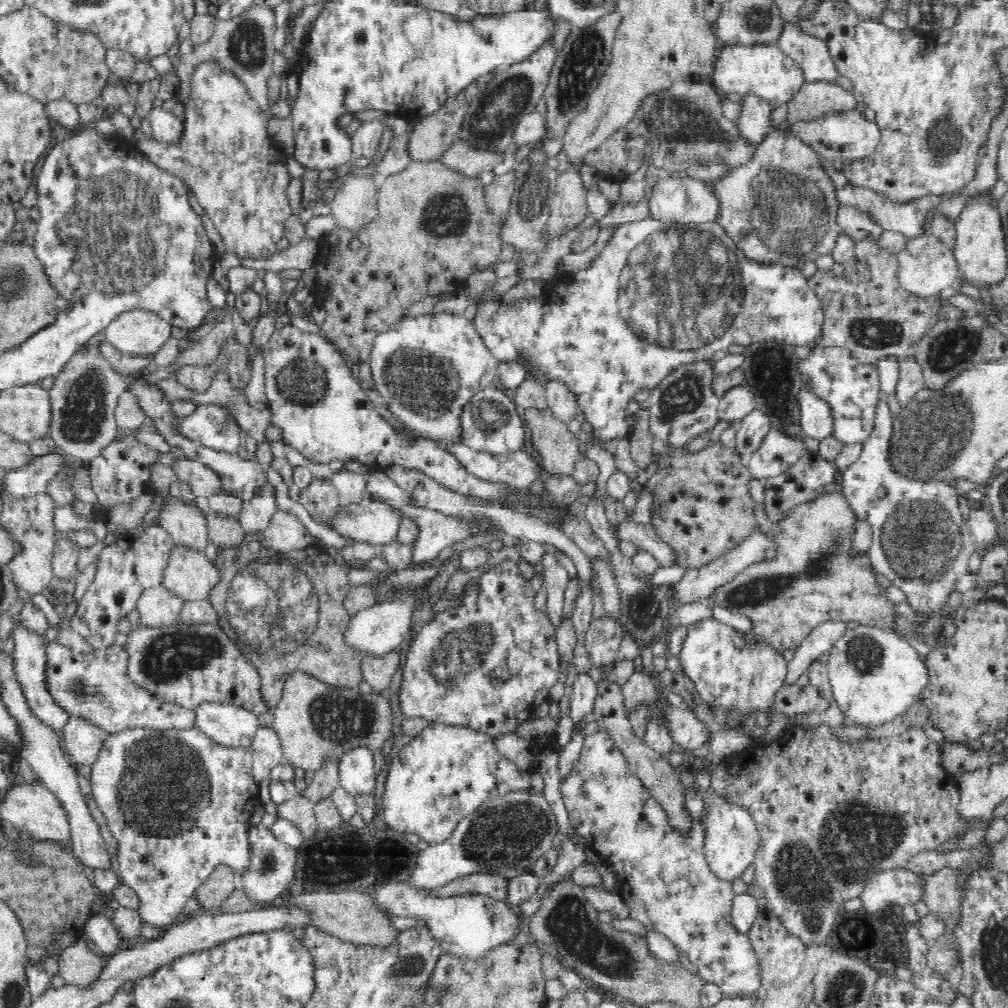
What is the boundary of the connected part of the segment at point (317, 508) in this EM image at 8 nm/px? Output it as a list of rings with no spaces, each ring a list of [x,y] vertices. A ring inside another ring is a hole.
[[[313,477],[311,484],[300,490],[298,502],[314,521],[322,524],[329,520],[330,514],[334,514],[342,501],[330,478]]]

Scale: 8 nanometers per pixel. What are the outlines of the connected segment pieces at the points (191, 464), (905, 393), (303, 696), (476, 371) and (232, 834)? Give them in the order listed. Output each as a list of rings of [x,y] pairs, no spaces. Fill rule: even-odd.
[[[186,460],[186,462],[174,467],[174,471],[182,482],[190,485],[196,497],[208,498],[225,493],[222,479],[220,479],[216,471],[212,471],[208,465],[204,465],[199,461]]]
[[[908,357],[905,361],[899,362],[898,380],[894,388],[896,400],[902,408],[908,406],[913,396],[924,389],[924,377],[921,366]]]
[[[296,670],[286,678],[272,716],[272,727],[280,737],[283,760],[308,774],[322,766],[324,756],[339,758],[356,746],[366,746],[372,751],[380,749],[391,735],[390,705],[379,692],[361,694],[358,688],[329,685],[302,670]]]
[[[448,312],[402,316],[374,337],[366,360],[377,394],[384,397],[386,409],[401,426],[452,445],[463,443],[463,408],[476,393],[492,385],[500,367],[471,321]]]
[[[132,729],[125,730],[115,735],[109,735],[104,743],[102,752],[98,755],[98,760],[91,768],[91,792],[98,808],[107,818],[107,826],[113,832],[117,839],[116,860],[118,860],[118,872],[126,883],[139,896],[140,904],[137,912],[140,917],[140,936],[143,924],[156,926],[160,930],[167,929],[172,924],[179,922],[182,917],[185,902],[192,898],[192,894],[198,886],[208,878],[212,868],[220,862],[225,862],[234,867],[237,876],[237,870],[244,868],[248,862],[248,841],[246,841],[246,830],[250,823],[250,817],[255,812],[255,806],[259,801],[259,785],[253,777],[253,758],[248,747],[228,747],[217,744],[208,735],[200,732],[198,729],[170,729],[155,730]]]

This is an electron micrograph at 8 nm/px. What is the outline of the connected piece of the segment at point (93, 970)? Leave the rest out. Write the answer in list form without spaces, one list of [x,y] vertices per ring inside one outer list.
[[[80,937],[58,955],[59,974],[66,984],[86,987],[100,976],[106,957],[87,948]]]

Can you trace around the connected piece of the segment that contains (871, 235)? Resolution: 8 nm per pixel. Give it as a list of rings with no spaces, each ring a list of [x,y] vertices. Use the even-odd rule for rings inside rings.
[[[839,205],[837,208],[837,224],[840,225],[842,232],[853,241],[864,239],[874,241],[884,231],[880,225],[874,223],[872,217],[858,211],[856,206]]]

